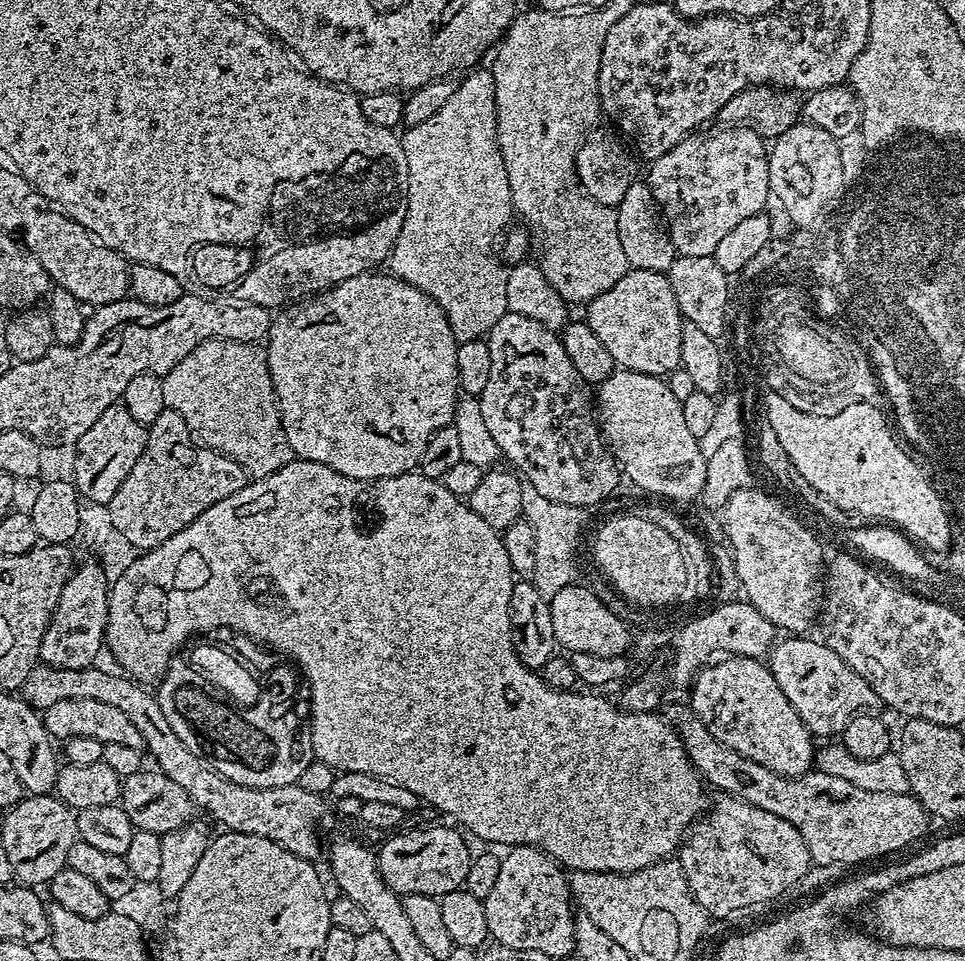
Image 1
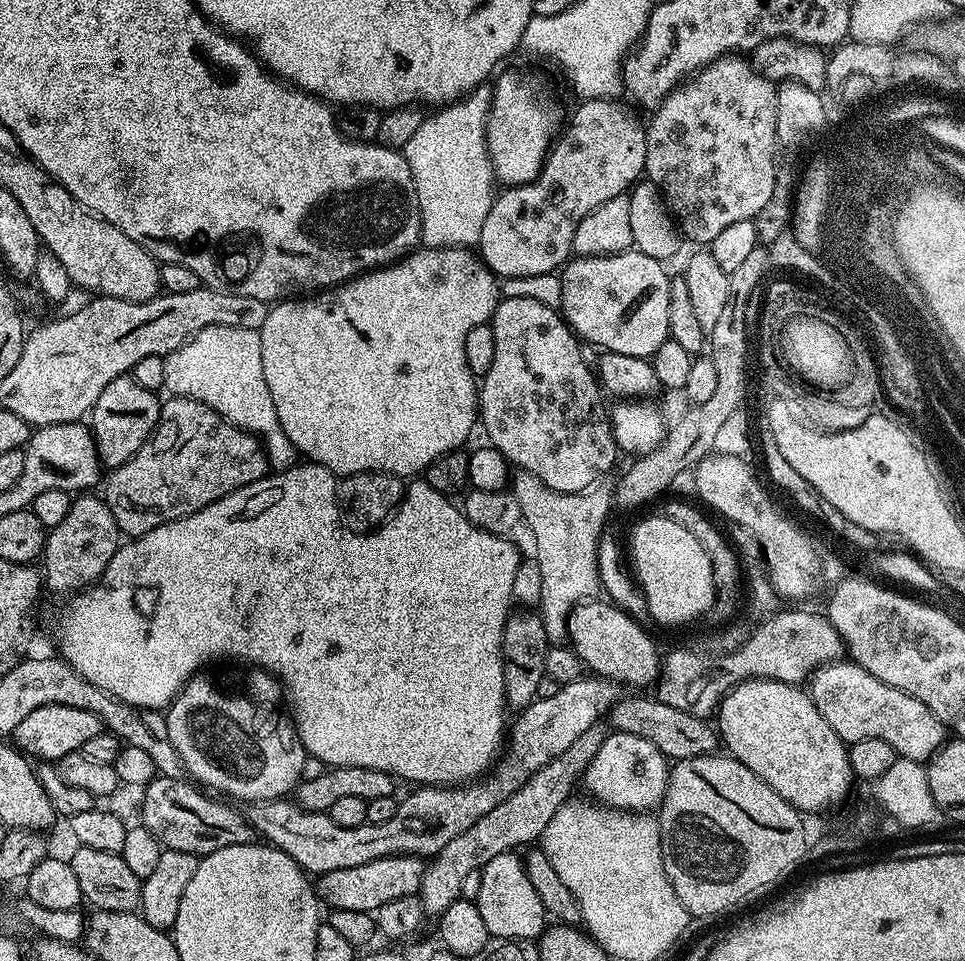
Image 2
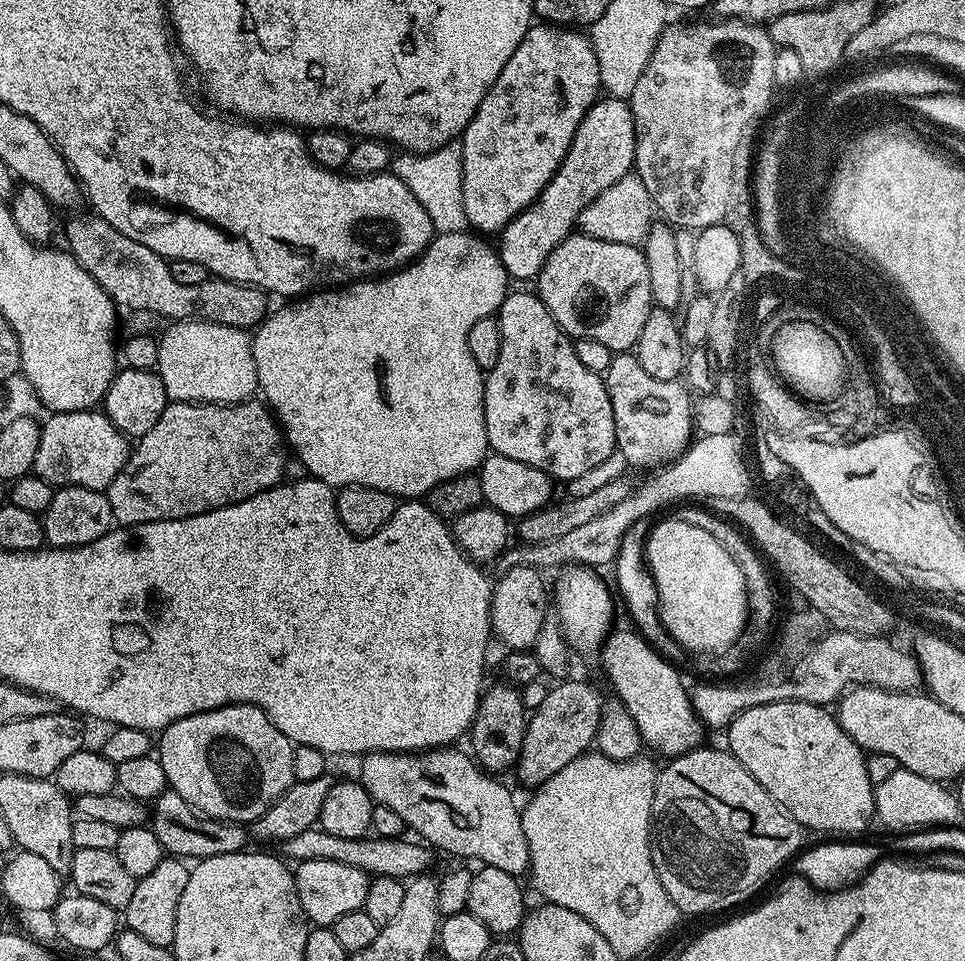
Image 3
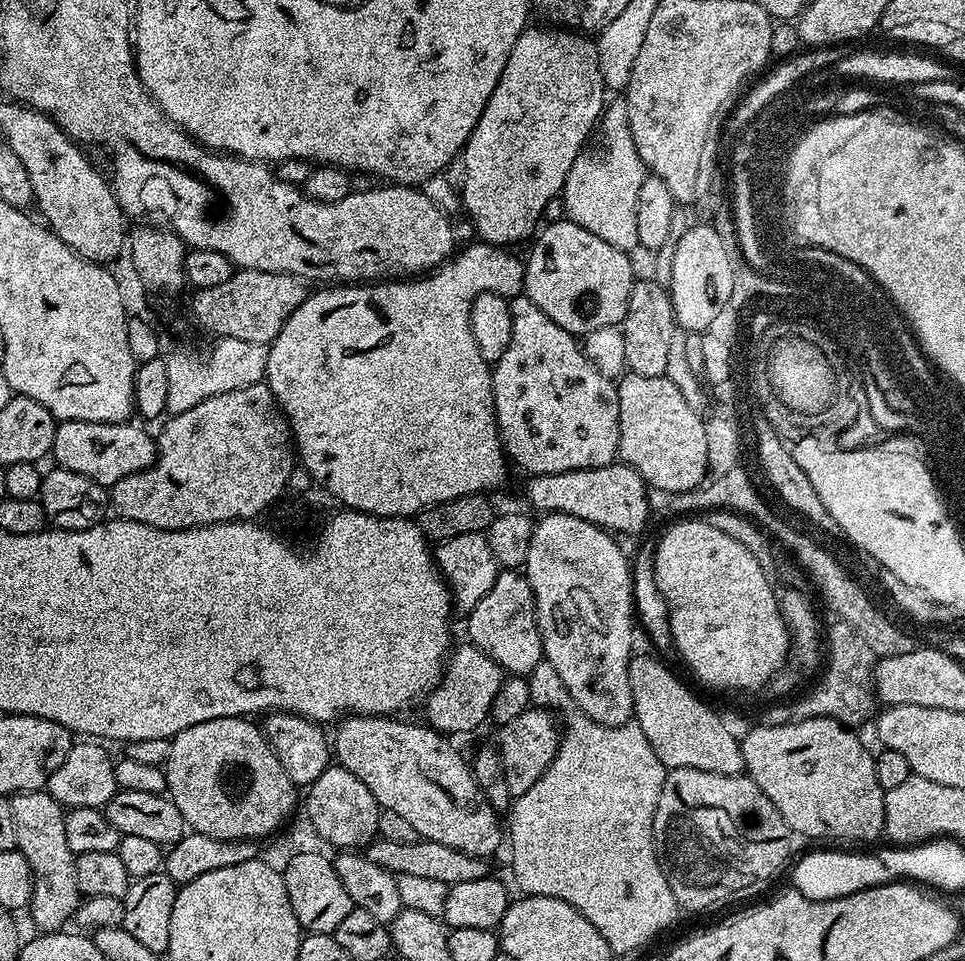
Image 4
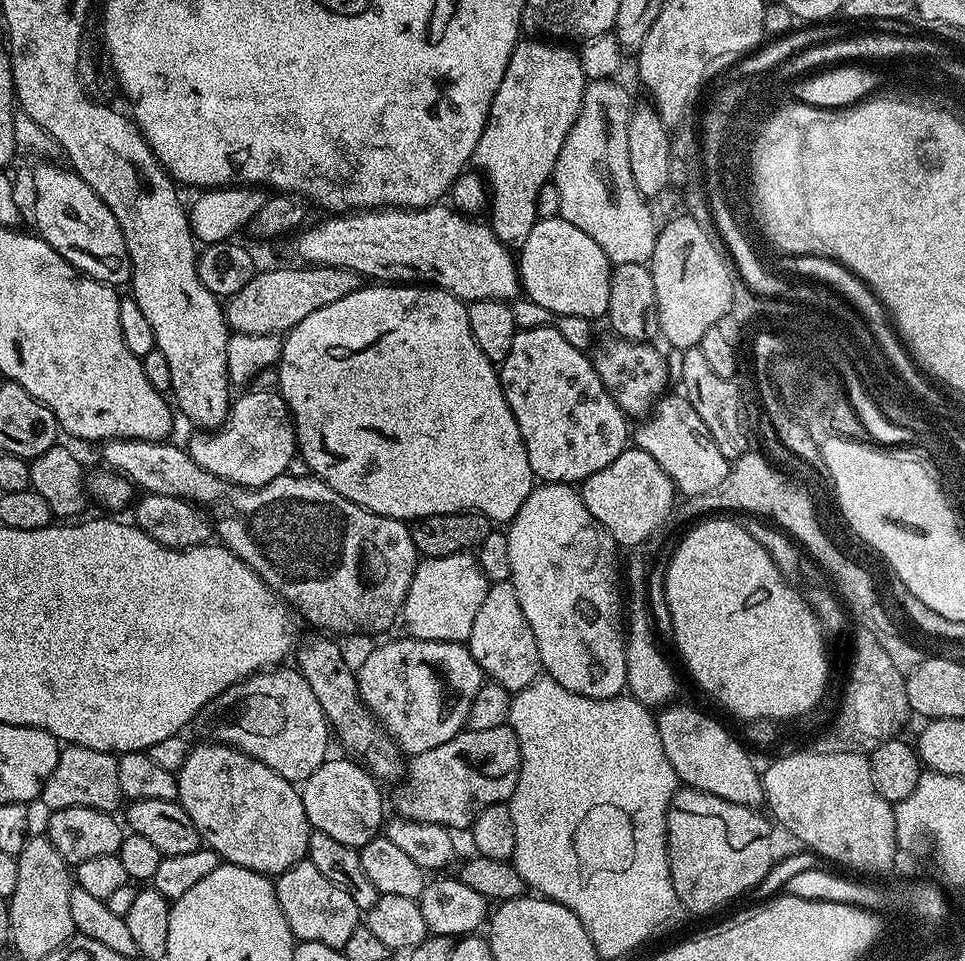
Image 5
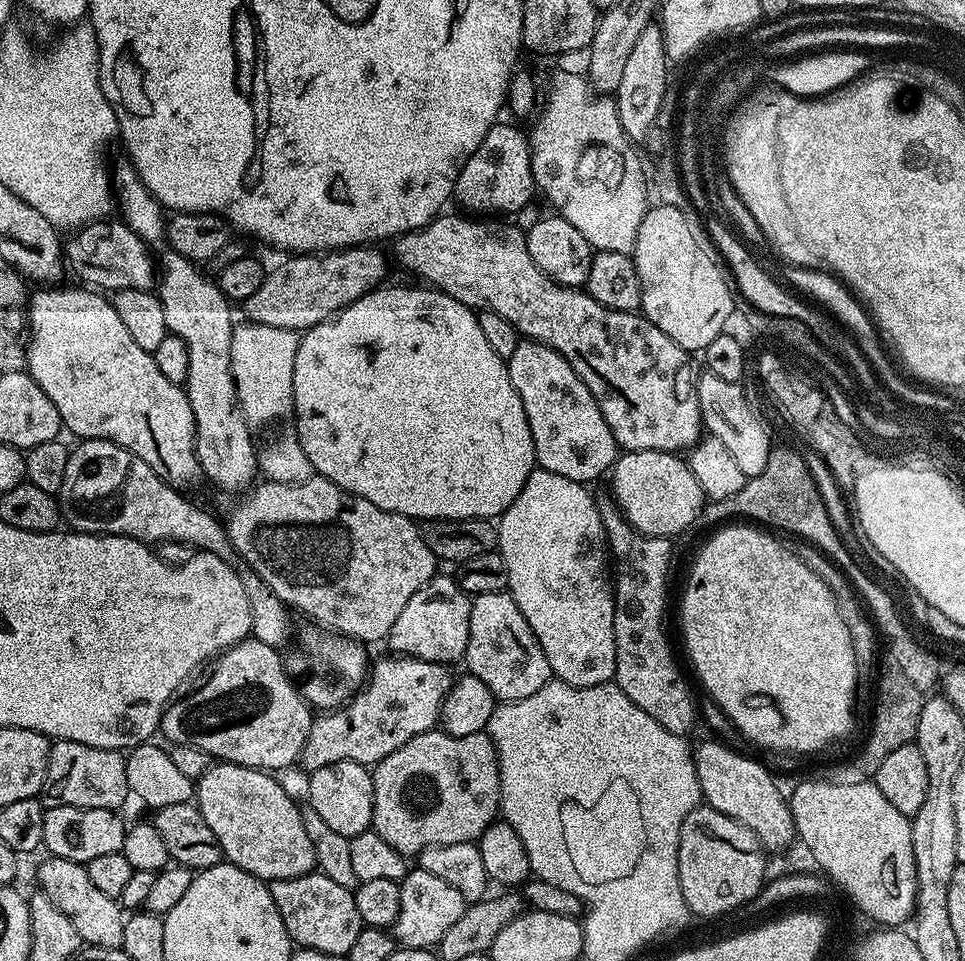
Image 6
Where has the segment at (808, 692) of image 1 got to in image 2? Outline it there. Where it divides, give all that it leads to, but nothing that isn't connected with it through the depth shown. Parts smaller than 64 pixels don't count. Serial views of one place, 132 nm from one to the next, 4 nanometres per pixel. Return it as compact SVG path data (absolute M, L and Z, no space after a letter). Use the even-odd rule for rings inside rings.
M841 658L817 668L810 677L811 684L810 695L818 714L848 744L862 738L882 738L882 742L894 746L897 757L924 762L945 743L944 723L925 704L894 686L886 686L851 659Z

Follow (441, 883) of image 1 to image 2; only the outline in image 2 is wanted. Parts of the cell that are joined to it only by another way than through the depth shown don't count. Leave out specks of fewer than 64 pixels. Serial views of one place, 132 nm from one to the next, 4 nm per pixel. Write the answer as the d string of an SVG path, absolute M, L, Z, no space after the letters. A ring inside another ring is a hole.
M418 856L378 858L374 862L366 862L366 866L350 866L350 870L323 873L319 877L318 896L329 909L375 913L377 908L386 906L386 902L394 902L394 898L416 896L420 891L425 869L425 861Z

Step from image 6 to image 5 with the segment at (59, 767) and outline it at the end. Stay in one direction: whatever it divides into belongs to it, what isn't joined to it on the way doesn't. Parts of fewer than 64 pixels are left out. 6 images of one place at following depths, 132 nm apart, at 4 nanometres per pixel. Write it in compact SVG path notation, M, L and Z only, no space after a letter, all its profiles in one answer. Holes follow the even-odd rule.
M77 744L61 747L58 766L54 766L54 774L46 778L46 786L40 791L40 800L48 810L86 806L94 810L115 813L116 807L124 800L122 786L118 786L117 757L111 752L90 750Z

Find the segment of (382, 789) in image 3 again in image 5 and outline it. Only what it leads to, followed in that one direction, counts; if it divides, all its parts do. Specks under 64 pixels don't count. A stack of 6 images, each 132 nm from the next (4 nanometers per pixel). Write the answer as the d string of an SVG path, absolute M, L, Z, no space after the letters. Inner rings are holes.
M316 634L313 640L306 641L301 648L299 645L294 652L295 667L304 675L306 682L310 682L310 690L314 690L314 698L318 698L318 706L322 706L328 719L331 735L340 739L341 746L348 751L345 753L359 761L377 781L395 781L402 772L402 753L361 700L353 665L352 668L348 665L343 650L332 640L335 639Z

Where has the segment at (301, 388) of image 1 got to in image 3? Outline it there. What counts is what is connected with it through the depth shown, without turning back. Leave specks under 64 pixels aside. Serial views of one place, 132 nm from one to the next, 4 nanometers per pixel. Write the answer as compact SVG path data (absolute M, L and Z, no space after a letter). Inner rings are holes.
M405 266L379 278L365 278L347 286L313 291L285 303L288 304L285 308L276 313L273 311L261 320L251 333L256 382L259 391L264 391L263 399L275 415L287 447L296 451L293 452L295 459L304 463L308 476L326 482L333 490L358 486L388 492L395 498L424 498L438 482L446 482L446 478L460 476L463 472L475 473L490 454L484 417L486 372L474 362L468 339L470 326L474 326L478 318L493 315L492 300L496 300L492 292L436 292L436 300L432 300L432 296L424 300L424 292L420 292L420 272L412 272Z

